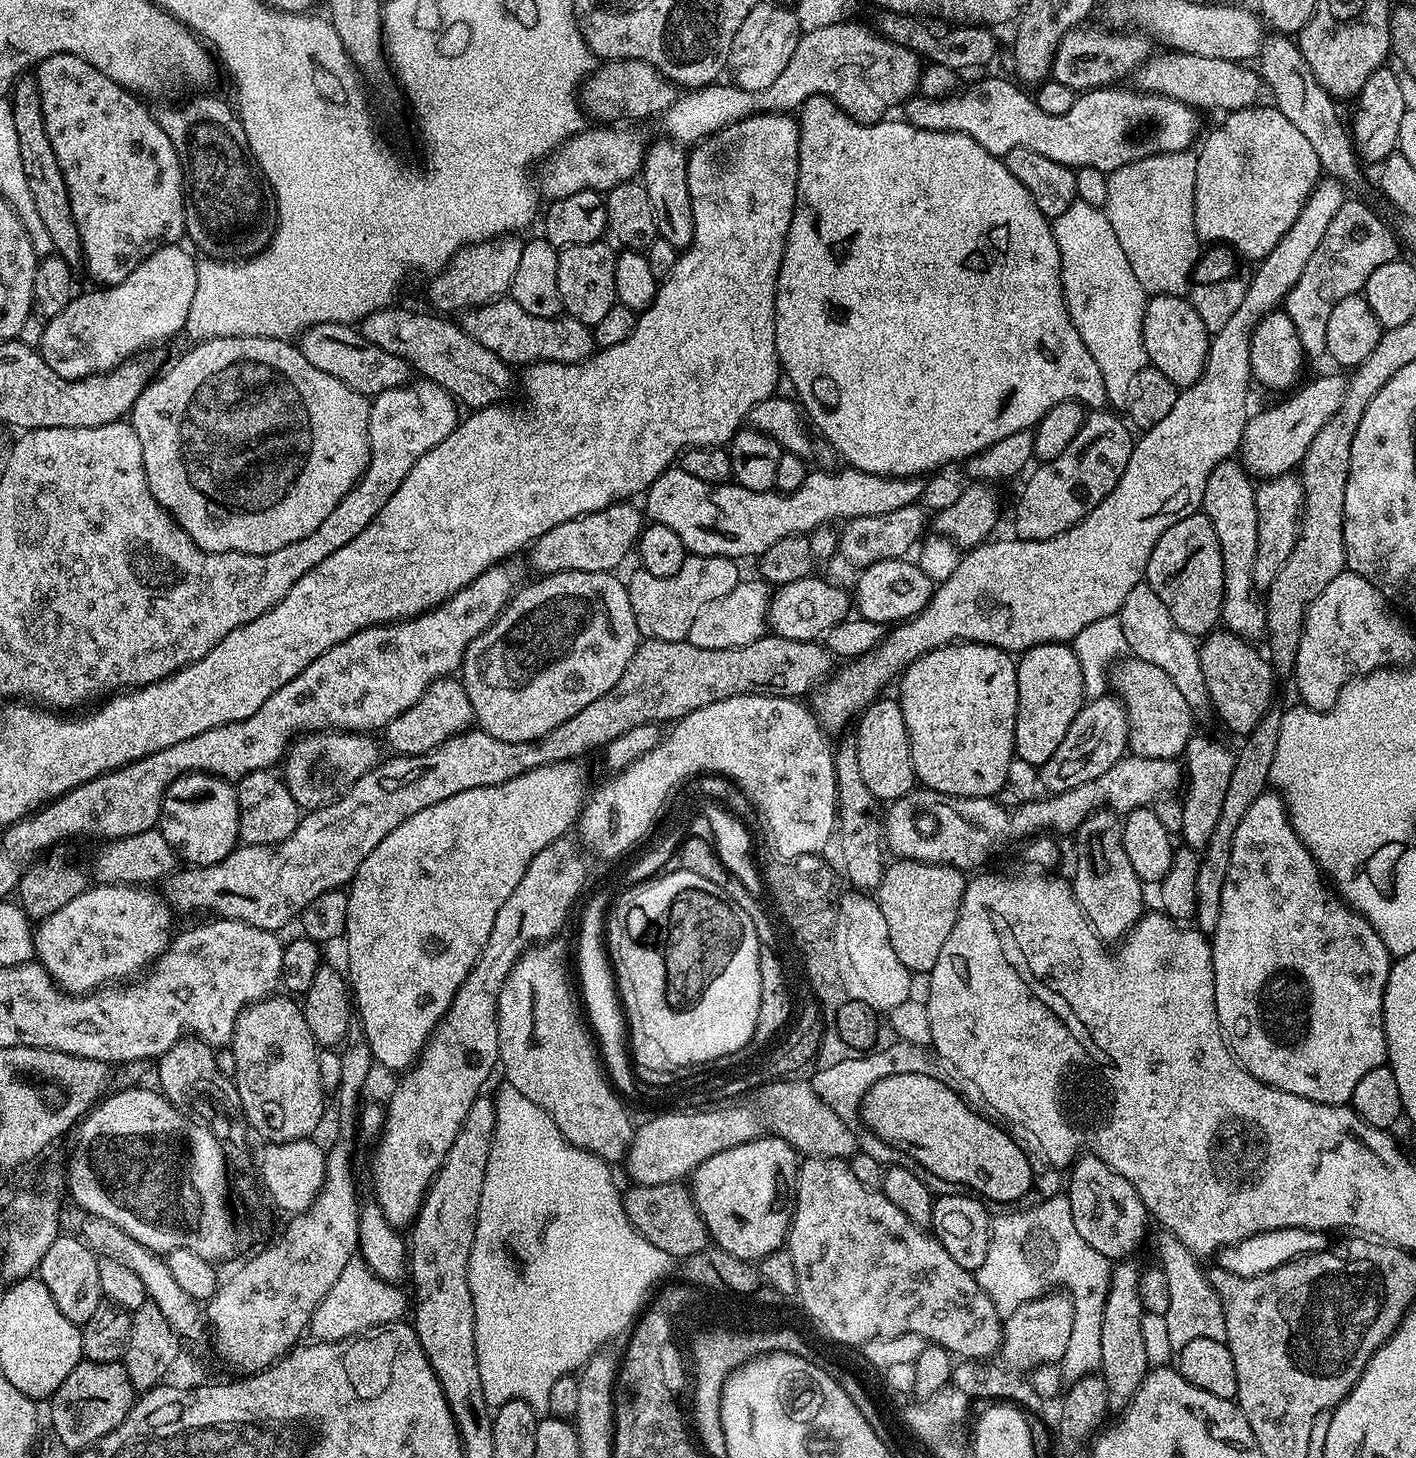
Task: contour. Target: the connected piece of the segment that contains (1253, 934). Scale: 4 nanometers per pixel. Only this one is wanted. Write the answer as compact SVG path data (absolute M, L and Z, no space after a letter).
M1275 790L1263 792L1254 802L1254 806L1246 810L1242 822L1238 822L1238 830L1234 830L1230 870L1226 870L1226 886L1222 886L1222 914L1218 914L1218 926L1210 934L1210 943L1214 966L1214 1002L1218 1010L1220 1029L1224 1031L1224 1039L1232 1049L1237 1064L1254 1078L1258 1078L1269 1088L1277 1088L1310 1102L1347 1105L1354 1094L1354 1086L1358 1086L1362 1077L1370 1074L1370 1070L1385 1067L1388 1047L1384 1033L1384 991L1394 957L1382 942L1382 938L1378 938L1368 919L1353 910L1349 904L1345 904L1334 891L1333 885L1326 879L1325 873L1321 872L1310 850L1306 850L1306 846L1292 828L1284 797Z

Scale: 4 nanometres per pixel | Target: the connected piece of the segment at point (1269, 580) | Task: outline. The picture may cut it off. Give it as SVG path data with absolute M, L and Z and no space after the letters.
M1283 472L1281 476L1265 479L1256 490L1256 509L1258 510L1258 554L1254 556L1254 582L1257 589L1266 590L1274 582L1278 570L1286 566L1296 545L1296 539L1300 537L1304 487L1299 475Z

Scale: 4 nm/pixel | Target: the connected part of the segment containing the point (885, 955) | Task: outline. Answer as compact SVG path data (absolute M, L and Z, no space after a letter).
M849 891L849 896L841 895L838 900L837 914L840 922L836 932L836 950L840 962L840 983L849 999L862 1002L876 1009L877 1013L887 1014L894 1006L902 1006L913 995L913 973L909 972L902 962L898 962L898 954L894 954L894 946L890 946L890 934L886 931L886 918L882 918L882 910L871 895L859 891Z

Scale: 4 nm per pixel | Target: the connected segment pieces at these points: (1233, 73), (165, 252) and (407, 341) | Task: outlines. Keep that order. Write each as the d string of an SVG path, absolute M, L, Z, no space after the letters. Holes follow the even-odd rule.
M1166 50L1159 54L1149 56L1148 61L1137 68L1134 73L1135 87L1141 92L1153 92L1159 96L1169 96L1183 104L1191 104L1197 110L1203 108L1217 108L1220 114L1229 112L1240 112L1243 108L1253 107L1256 100L1262 93L1262 81L1259 71L1255 67L1249 66L1244 62L1235 60L1223 60L1213 56L1203 56L1197 52L1177 52L1175 50Z
M167 244L146 257L122 282L97 287L92 290L96 292L84 292L81 296L80 293L73 295L70 306L66 306L62 314L47 317L38 349L46 366L50 366L50 370L62 378L81 380L93 376L95 372L109 372L124 360L148 350L151 344L160 344L171 336L181 335L194 302L198 263L197 257L185 248L180 244Z
M389 306L374 310L365 320L359 321L358 331L364 343L386 350L402 358L421 377L433 380L442 386L461 405L468 410L490 408L499 405L512 388L513 369L498 354L486 350L482 342L474 342L470 334L464 332L459 323L451 324L451 319L440 314L411 312L408 308ZM432 315L432 316L431 316Z

